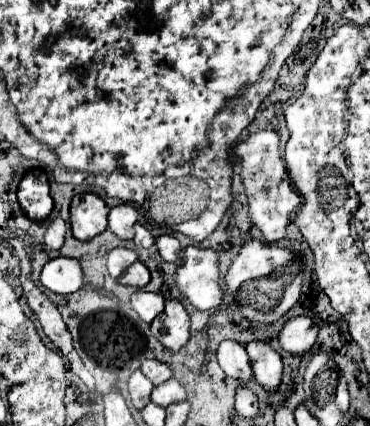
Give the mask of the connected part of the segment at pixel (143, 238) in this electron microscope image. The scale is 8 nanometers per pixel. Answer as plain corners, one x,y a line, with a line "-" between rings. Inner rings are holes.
136,223
136,237
134,237
134,245
140,249
140,247
144,247
144,249
148,249
150,245
154,243
154,237
152,237
152,233
144,227
144,225
140,225
140,223

